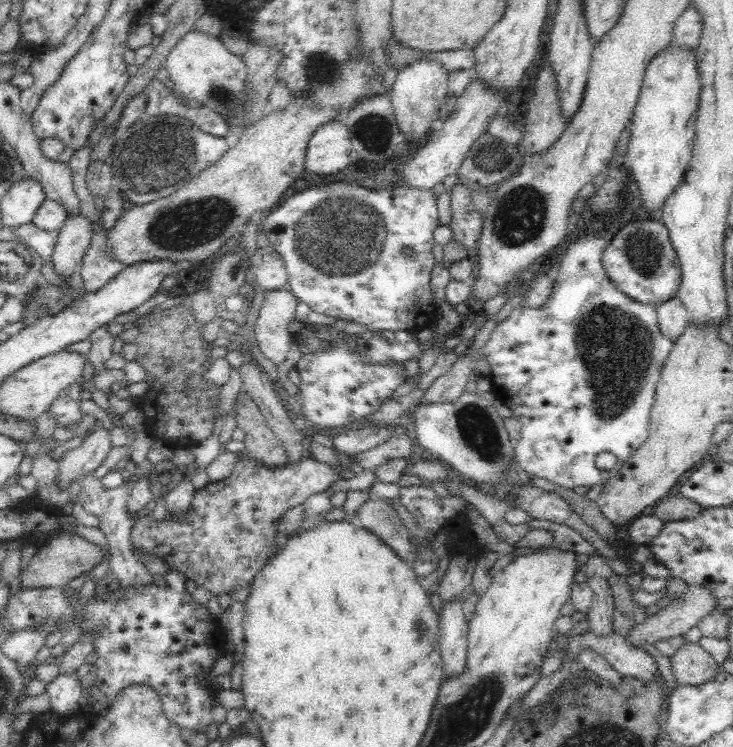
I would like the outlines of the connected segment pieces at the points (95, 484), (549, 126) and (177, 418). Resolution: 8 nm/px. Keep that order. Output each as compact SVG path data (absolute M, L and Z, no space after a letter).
M94 472L84 476L80 485L80 492L73 502L78 502L87 513L94 514L99 518L98 528L106 535L110 545L109 574L120 580L122 589L136 586L148 587L154 584L152 575L132 550L130 533L132 532L133 518L126 509L127 498L131 495L128 488L116 487L114 490L108 490L102 485L101 479L98 479Z
M547 61L543 66L536 76L525 130L518 146L523 156L543 153L562 136L565 128L565 118L557 94L556 74L551 62Z
M189 303L177 305L150 316L140 327L140 334L133 342L137 348L135 359L146 369L144 380L148 383L147 391L133 403L133 406L138 407L146 416L144 430L150 437L161 439L176 448L190 447L199 440L208 438L212 434L216 415L222 418L218 406L221 386L204 381L204 371L210 368L215 358L208 351L214 345L202 338L203 326L204 324L195 321Z

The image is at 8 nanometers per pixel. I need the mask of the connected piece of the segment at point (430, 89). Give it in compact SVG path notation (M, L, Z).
M430 60L412 62L400 70L396 82L388 93L391 99L396 121L400 131L405 135L406 141L418 147L418 142L426 140L426 135L431 131L431 123L439 118L440 104L449 94L447 83L449 72L442 64Z

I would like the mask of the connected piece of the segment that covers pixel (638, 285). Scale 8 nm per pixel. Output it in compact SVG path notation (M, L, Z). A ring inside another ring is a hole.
M649 218L626 224L607 244L601 261L612 284L631 299L656 306L677 296L681 262L662 221Z

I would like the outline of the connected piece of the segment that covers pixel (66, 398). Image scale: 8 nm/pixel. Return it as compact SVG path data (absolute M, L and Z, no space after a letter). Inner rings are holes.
M79 382L71 384L68 388L64 388L56 400L50 404L48 410L50 410L50 414L56 417L57 426L67 427L73 431L78 425L84 414L80 410L81 390L82 387L80 387Z

